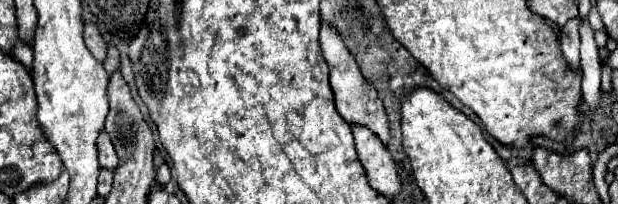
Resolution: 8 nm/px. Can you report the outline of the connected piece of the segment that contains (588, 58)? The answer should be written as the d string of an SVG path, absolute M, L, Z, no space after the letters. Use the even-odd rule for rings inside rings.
M589 22L579 24L581 32L581 70L583 70L583 84L581 92L585 102L591 110L599 104L599 90L601 90L601 66L599 66L599 50L593 40L593 30Z

